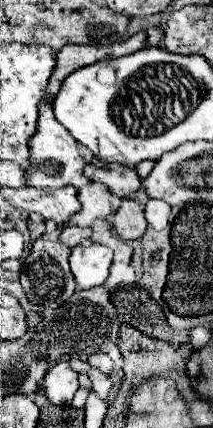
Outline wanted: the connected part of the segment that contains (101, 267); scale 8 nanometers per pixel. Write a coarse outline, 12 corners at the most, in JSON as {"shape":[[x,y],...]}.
{"shape":[[76,245],[70,269],[78,289],[108,279],[112,249]]}

